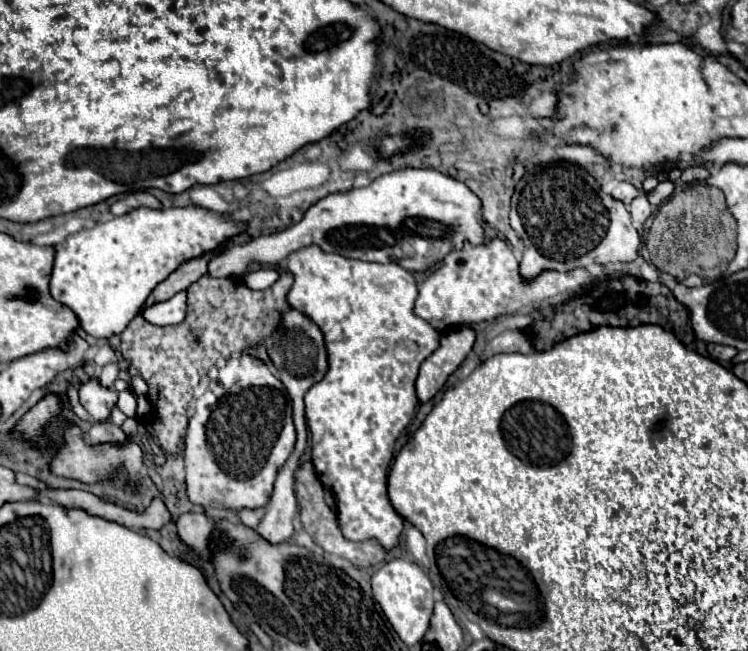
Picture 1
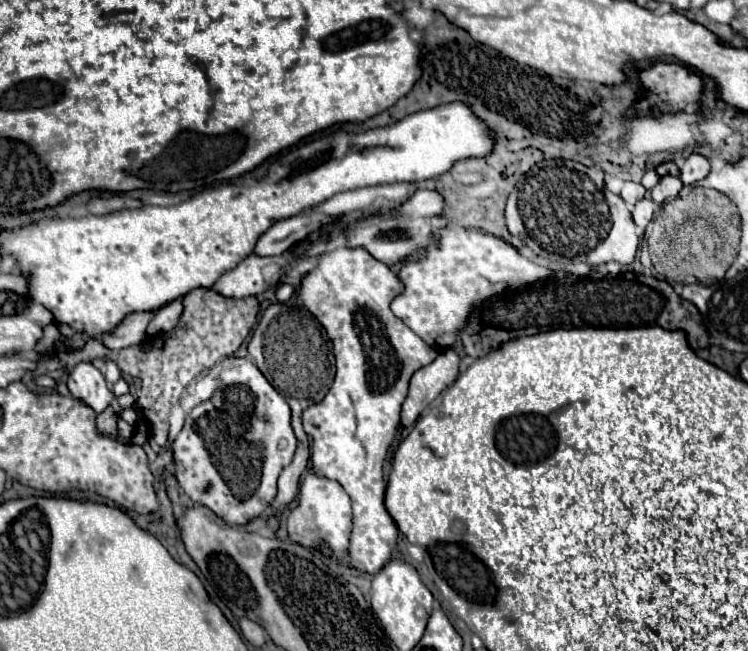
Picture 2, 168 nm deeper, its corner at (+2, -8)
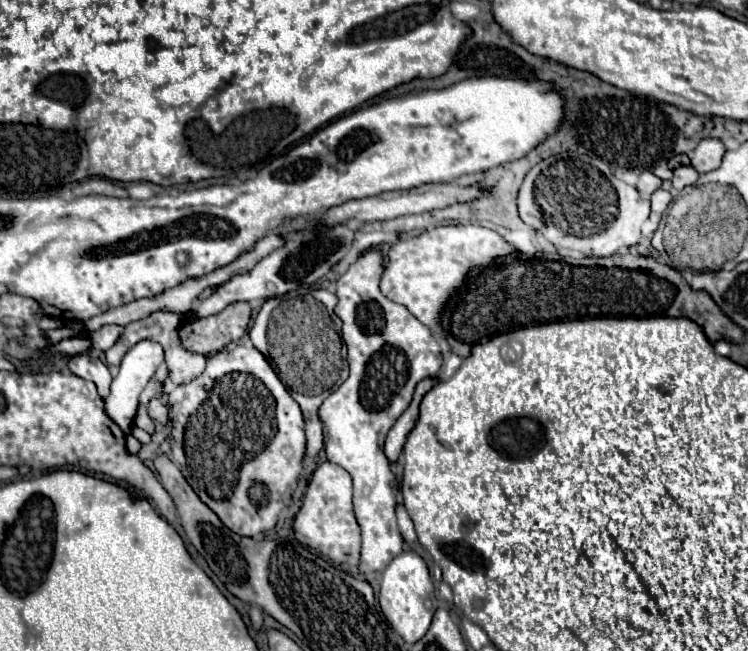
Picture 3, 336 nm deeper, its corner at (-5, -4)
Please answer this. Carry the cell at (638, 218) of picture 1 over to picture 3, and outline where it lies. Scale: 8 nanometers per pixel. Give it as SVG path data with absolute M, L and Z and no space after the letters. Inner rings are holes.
M658 189L658 191L654 191L654 193L652 193L652 197L650 197L650 203L652 203L650 219L652 219L654 223L658 223L658 221L660 221L662 213L664 213L664 209L668 207L668 203L670 203L670 201L672 201L672 195L670 195L668 191L664 191L664 189Z

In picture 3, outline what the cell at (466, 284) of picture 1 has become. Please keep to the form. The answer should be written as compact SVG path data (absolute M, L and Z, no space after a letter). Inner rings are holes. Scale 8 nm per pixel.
M478 225L436 227L420 237L392 245L380 289L390 301L404 305L420 323L430 327L436 339L444 339L444 329L440 329L440 313L444 313L448 297L452 297L452 293L464 285L472 269L488 267L492 257L506 257L508 253L520 251L492 229Z

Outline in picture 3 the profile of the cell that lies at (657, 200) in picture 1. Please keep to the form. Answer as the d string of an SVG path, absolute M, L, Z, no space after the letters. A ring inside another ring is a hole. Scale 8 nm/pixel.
M678 167L678 169L674 169L672 187L674 187L676 191L682 191L684 187L696 183L696 179L698 179L698 173L696 173L692 167Z

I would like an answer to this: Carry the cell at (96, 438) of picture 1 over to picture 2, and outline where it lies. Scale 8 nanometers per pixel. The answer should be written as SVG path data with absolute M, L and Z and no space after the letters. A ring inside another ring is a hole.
M105 409L103 413L97 415L97 429L101 435L107 435L107 437L117 437L117 415L113 413L113 409Z

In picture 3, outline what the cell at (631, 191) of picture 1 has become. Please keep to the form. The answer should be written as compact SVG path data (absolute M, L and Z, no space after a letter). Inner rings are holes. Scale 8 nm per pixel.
M644 171L644 173L638 177L636 189L638 189L640 193L644 193L644 197L650 197L660 185L662 185L662 181L660 181L658 177L654 177L650 171Z

